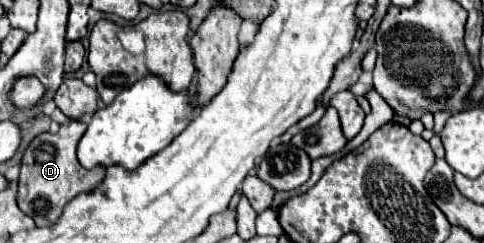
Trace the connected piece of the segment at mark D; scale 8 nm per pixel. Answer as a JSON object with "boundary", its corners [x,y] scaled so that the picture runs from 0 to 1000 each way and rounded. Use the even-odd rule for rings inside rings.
{"boundary":[[[147,494],[143,510],[126,519],[118,551],[101,551],[101,543],[81,551],[48,634],[35,840],[56,889],[72,905],[76,930],[105,930],[110,914],[118,914],[122,889],[130,881],[130,848],[143,823],[151,823],[171,790],[196,782],[200,757],[209,757],[209,741],[217,733],[213,683],[176,700],[155,642],[159,584],[167,576],[176,527],[180,510]]]}

